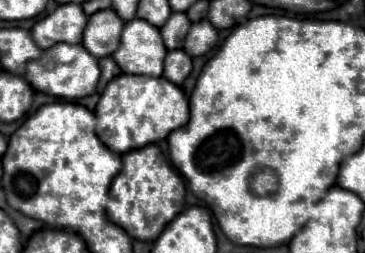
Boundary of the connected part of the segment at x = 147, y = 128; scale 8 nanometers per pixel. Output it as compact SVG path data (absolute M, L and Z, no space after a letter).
M120 74L102 92L96 104L96 134L116 154L160 142L172 130L188 122L188 100L180 86L168 82L164 76L136 76Z

